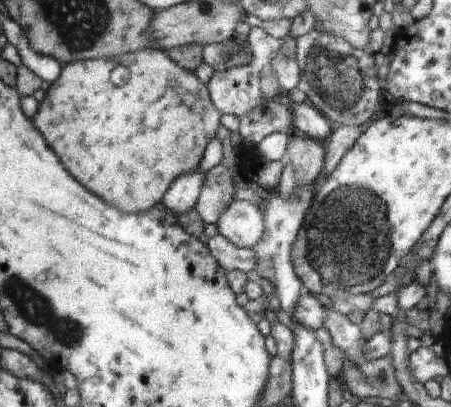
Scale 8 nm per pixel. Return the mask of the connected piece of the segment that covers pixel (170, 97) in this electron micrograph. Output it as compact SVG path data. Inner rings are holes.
M144 47L141 53L127 54L123 59L100 57L99 59L72 61L64 65L61 75L50 85L43 102L39 104L38 114L34 115L34 120L36 120L36 128L40 128L40 134L44 136L44 140L48 140L48 144L52 144L52 148L56 148L56 156L60 156L60 160L64 160L64 164L68 164L68 172L72 172L76 176L76 180L80 180L80 184L84 184L84 188L88 188L90 192L96 192L96 196L100 196L102 200L116 204L116 208L120 208L122 212L145 213L162 200L164 192L171 188L170 184L174 178L194 172L198 168L206 146L215 138L216 130L221 125L221 114L210 98L207 85L200 83L195 73L180 68L162 49ZM123 61L128 68L128 82L124 86L116 86L110 80L110 72Z

